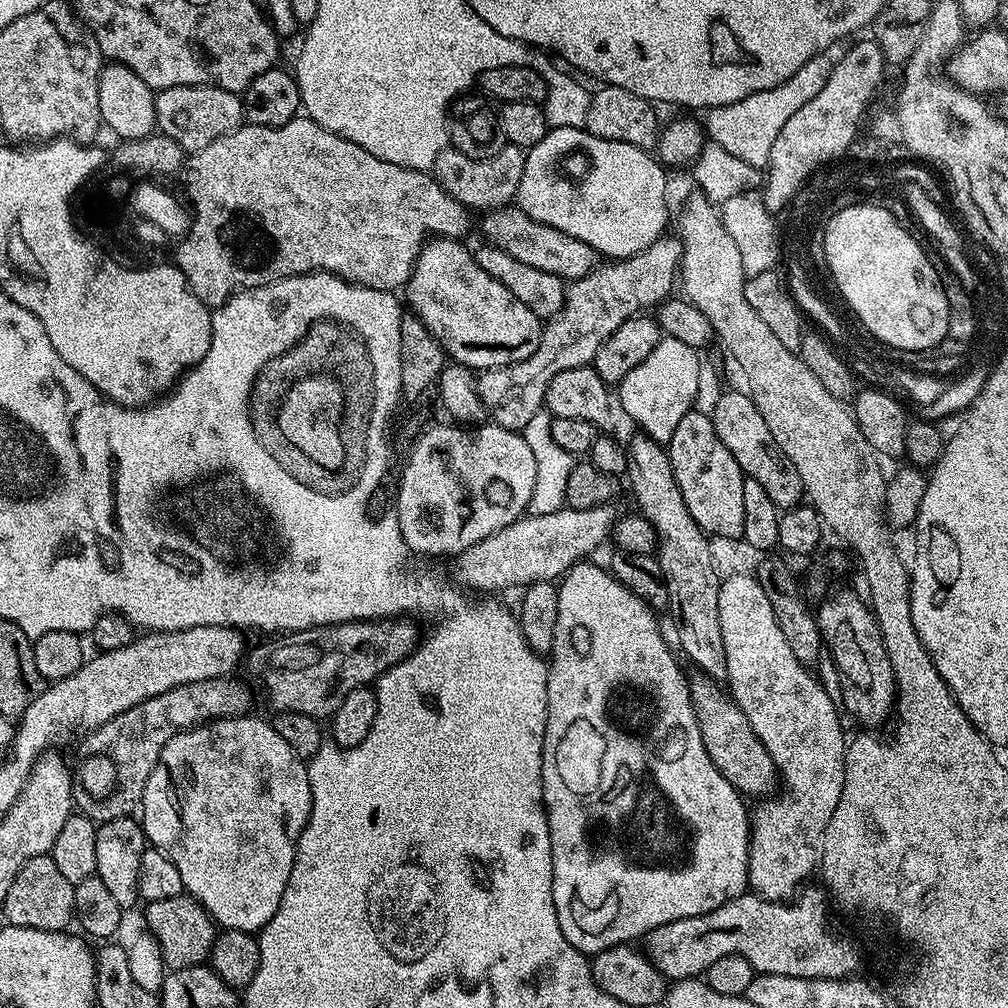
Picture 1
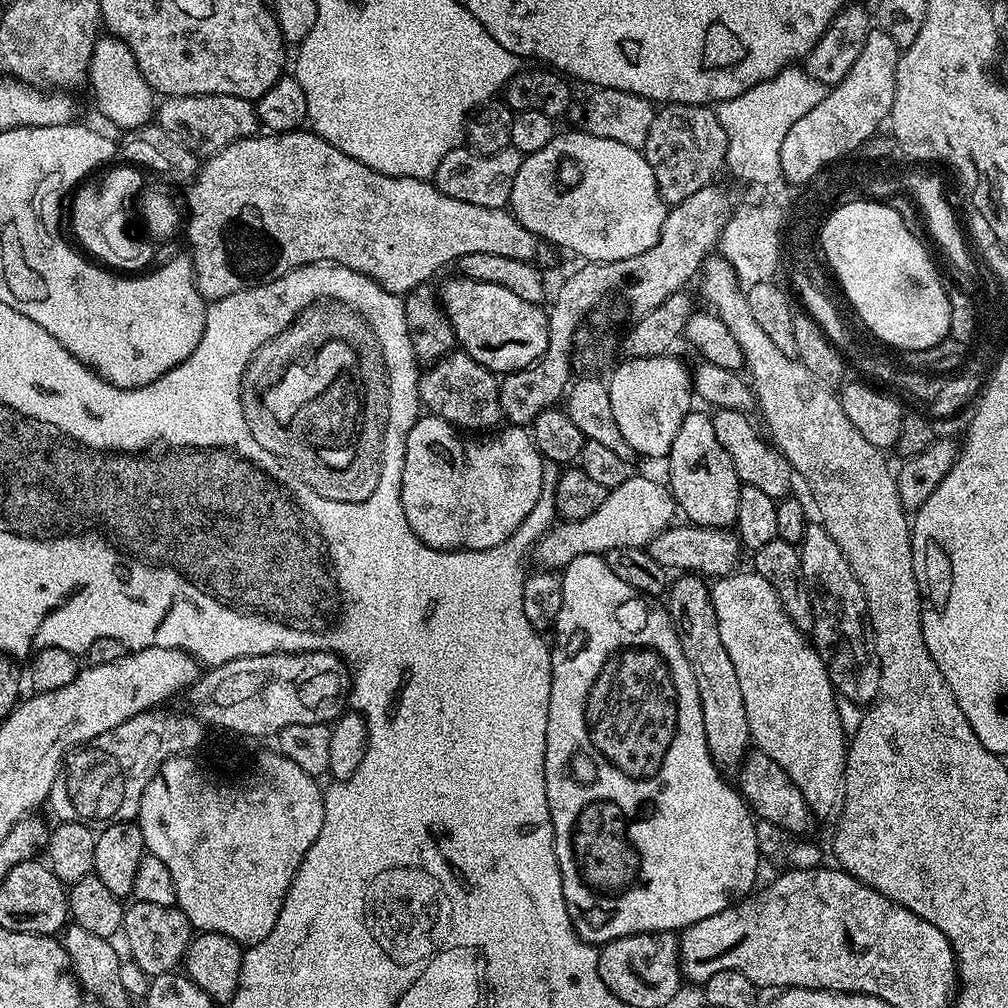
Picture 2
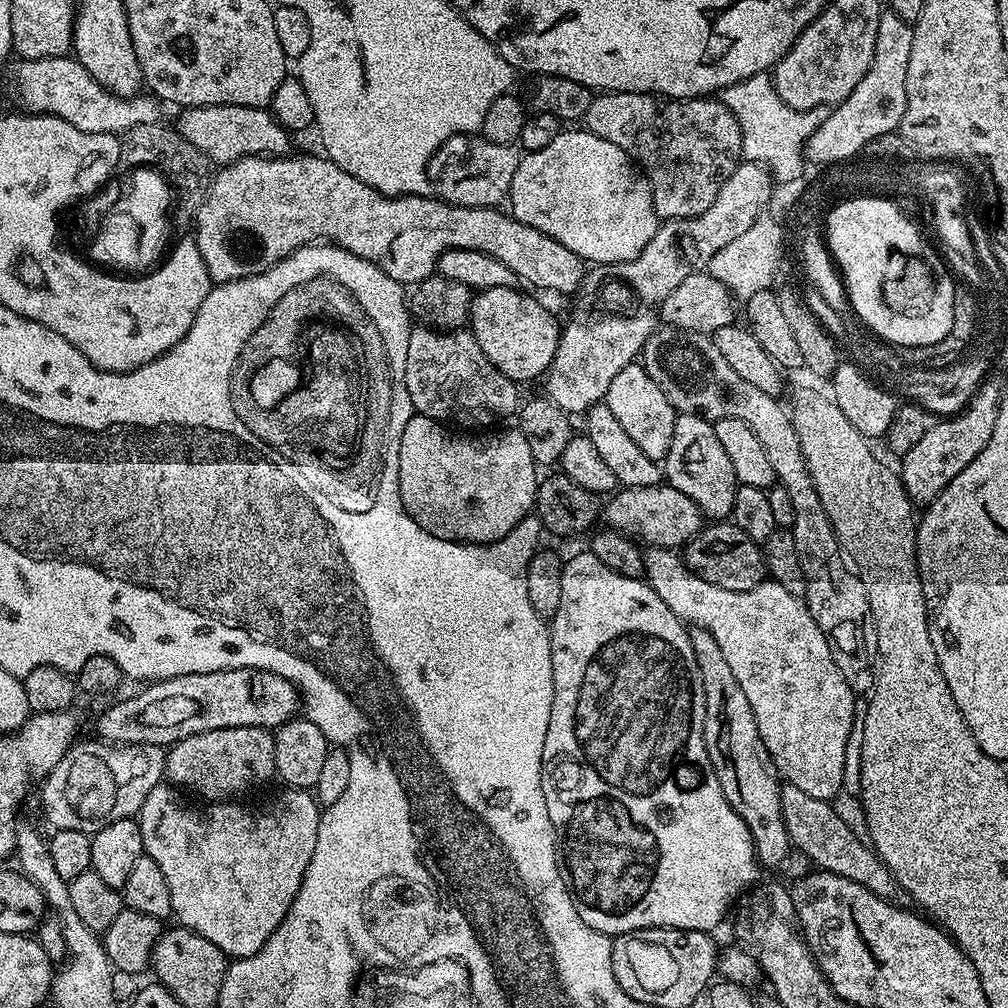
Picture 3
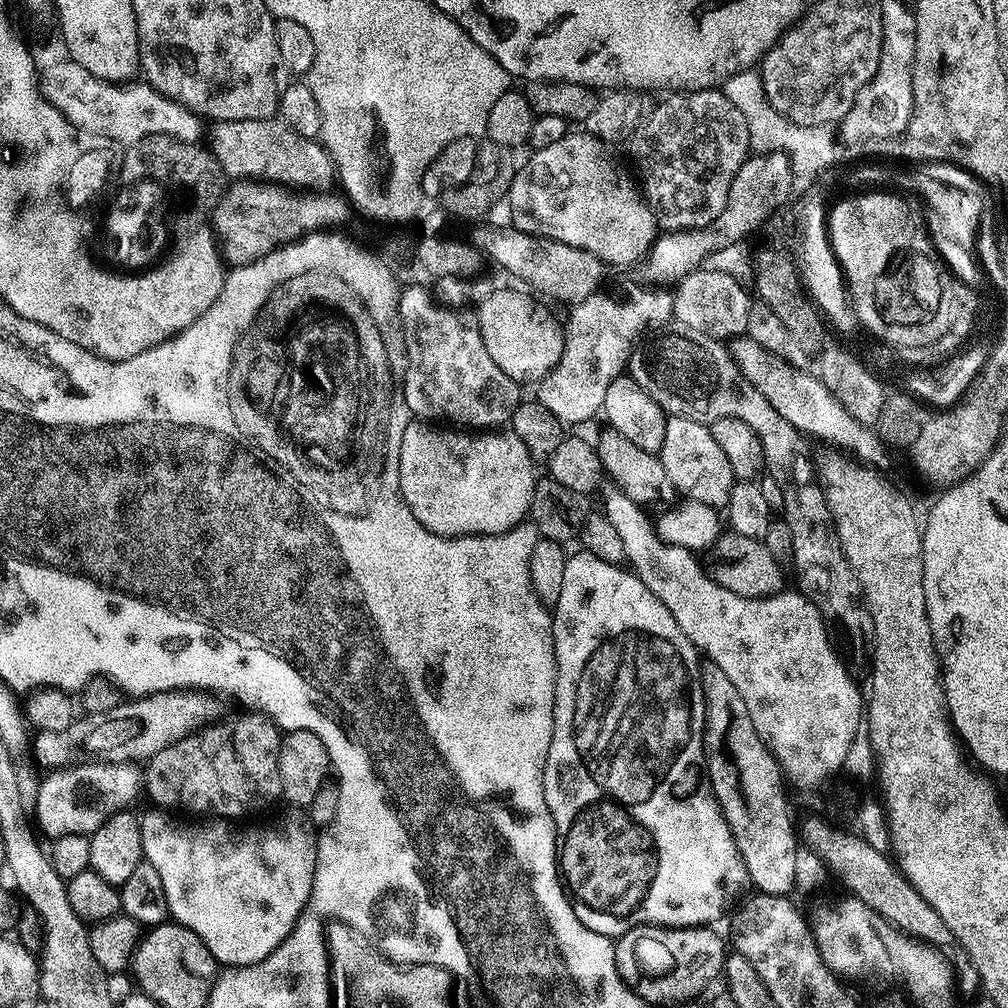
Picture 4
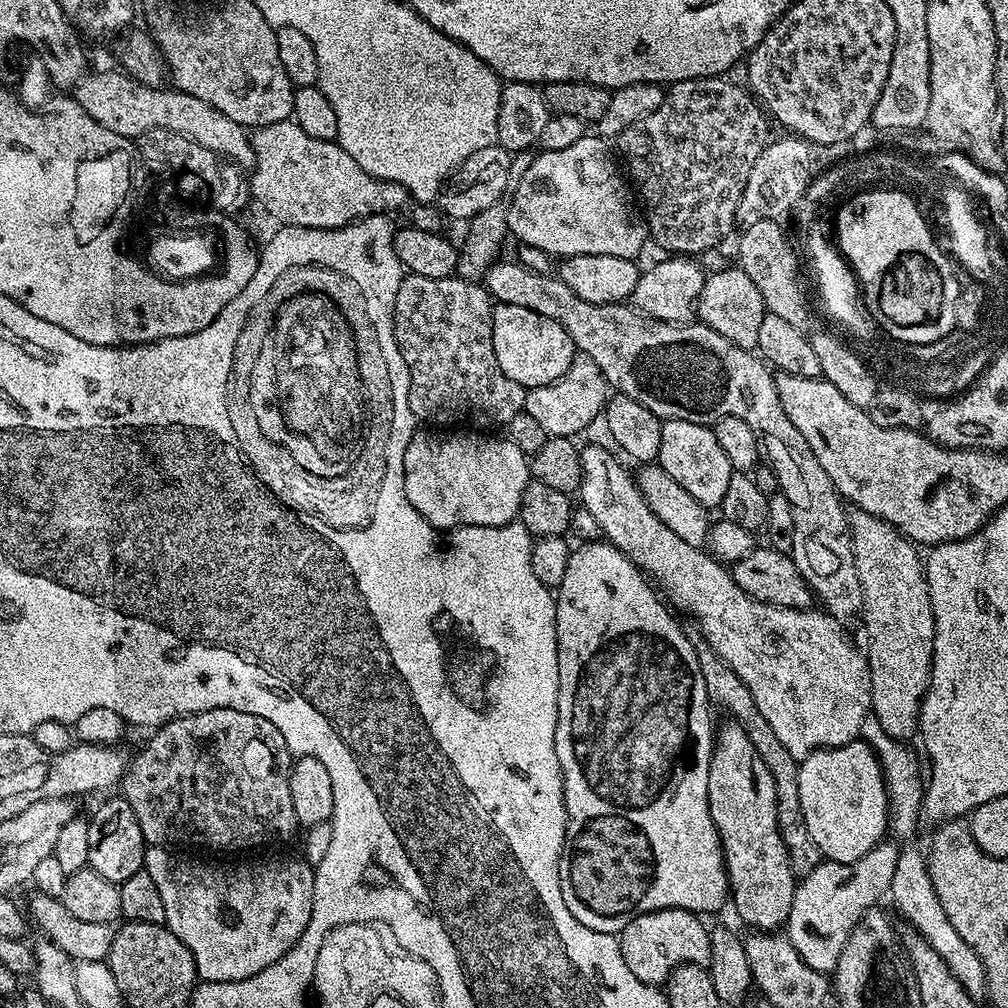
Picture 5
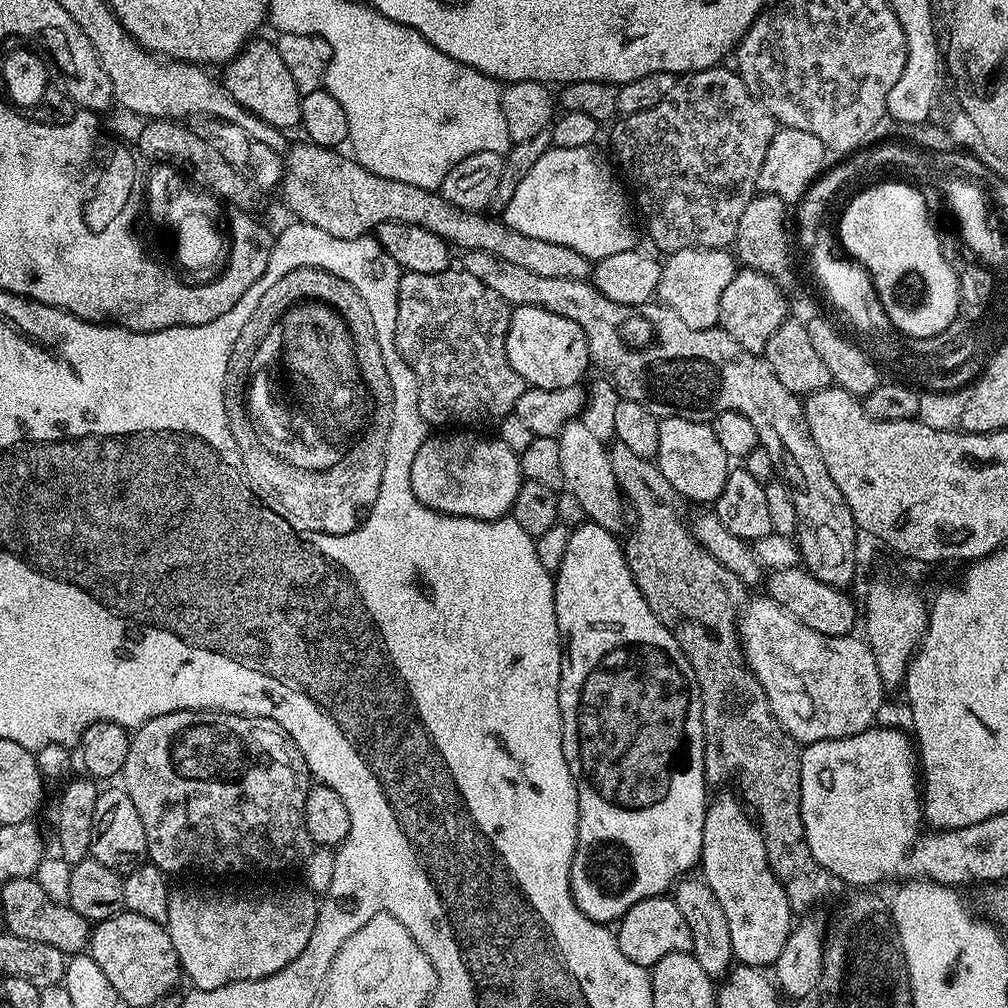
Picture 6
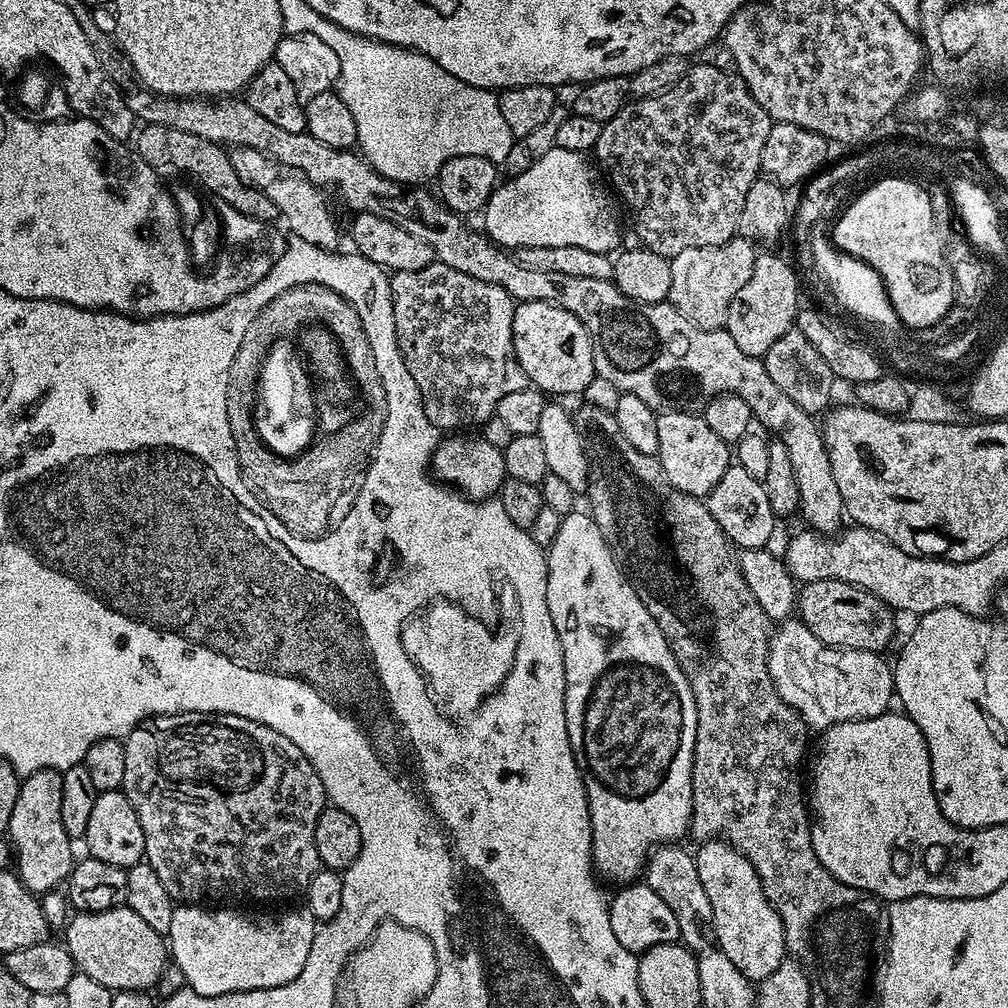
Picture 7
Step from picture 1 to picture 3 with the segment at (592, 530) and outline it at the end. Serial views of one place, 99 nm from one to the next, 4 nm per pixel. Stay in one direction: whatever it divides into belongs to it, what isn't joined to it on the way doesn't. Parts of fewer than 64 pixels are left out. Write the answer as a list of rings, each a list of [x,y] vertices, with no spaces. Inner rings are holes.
[[[669,484],[622,488],[608,501],[609,504],[604,508],[607,525],[615,531],[639,537],[648,546],[670,549],[681,547],[690,541],[704,524],[703,513],[697,504]]]

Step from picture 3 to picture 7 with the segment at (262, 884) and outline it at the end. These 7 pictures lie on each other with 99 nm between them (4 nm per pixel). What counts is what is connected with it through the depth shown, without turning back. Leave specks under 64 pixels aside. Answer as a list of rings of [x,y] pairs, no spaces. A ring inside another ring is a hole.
[[[184,902],[174,910],[166,943],[170,949],[171,963],[177,964],[184,975],[183,983],[199,996],[217,996],[246,990],[266,990],[294,982],[294,978],[302,974],[302,966],[306,966],[306,957],[310,954],[317,931],[318,922],[307,906],[292,908],[277,920],[251,920],[244,912],[231,912],[228,906],[199,906]]]

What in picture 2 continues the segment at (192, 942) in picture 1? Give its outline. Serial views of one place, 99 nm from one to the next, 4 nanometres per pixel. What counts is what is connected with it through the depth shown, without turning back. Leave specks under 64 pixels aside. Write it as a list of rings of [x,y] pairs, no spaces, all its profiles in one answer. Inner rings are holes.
[[[133,899],[124,910],[122,937],[128,943],[131,963],[142,966],[150,978],[161,976],[163,972],[175,972],[181,967],[188,947],[192,945],[194,929],[186,914],[179,908],[150,906],[150,902]]]

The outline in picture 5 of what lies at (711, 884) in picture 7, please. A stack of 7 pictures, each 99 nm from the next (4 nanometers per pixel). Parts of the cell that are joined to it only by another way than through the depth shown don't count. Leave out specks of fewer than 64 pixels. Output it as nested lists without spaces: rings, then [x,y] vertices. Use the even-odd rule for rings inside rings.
[[[734,718],[725,721],[714,732],[708,805],[724,851],[730,900],[733,905],[736,903],[737,914],[753,924],[753,929],[776,930],[788,919],[798,883],[778,830],[778,794],[766,762],[762,762],[754,742],[750,742],[750,734]]]

